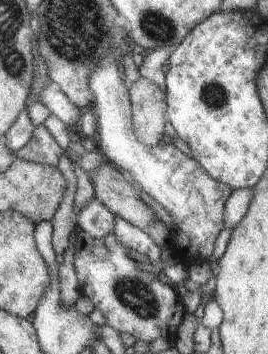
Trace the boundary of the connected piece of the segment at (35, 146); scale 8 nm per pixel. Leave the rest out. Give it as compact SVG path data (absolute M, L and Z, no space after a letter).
M44 124L36 126L33 130L33 136L24 147L21 147L16 153L17 158L57 166L65 150L60 148L56 139L48 132Z

